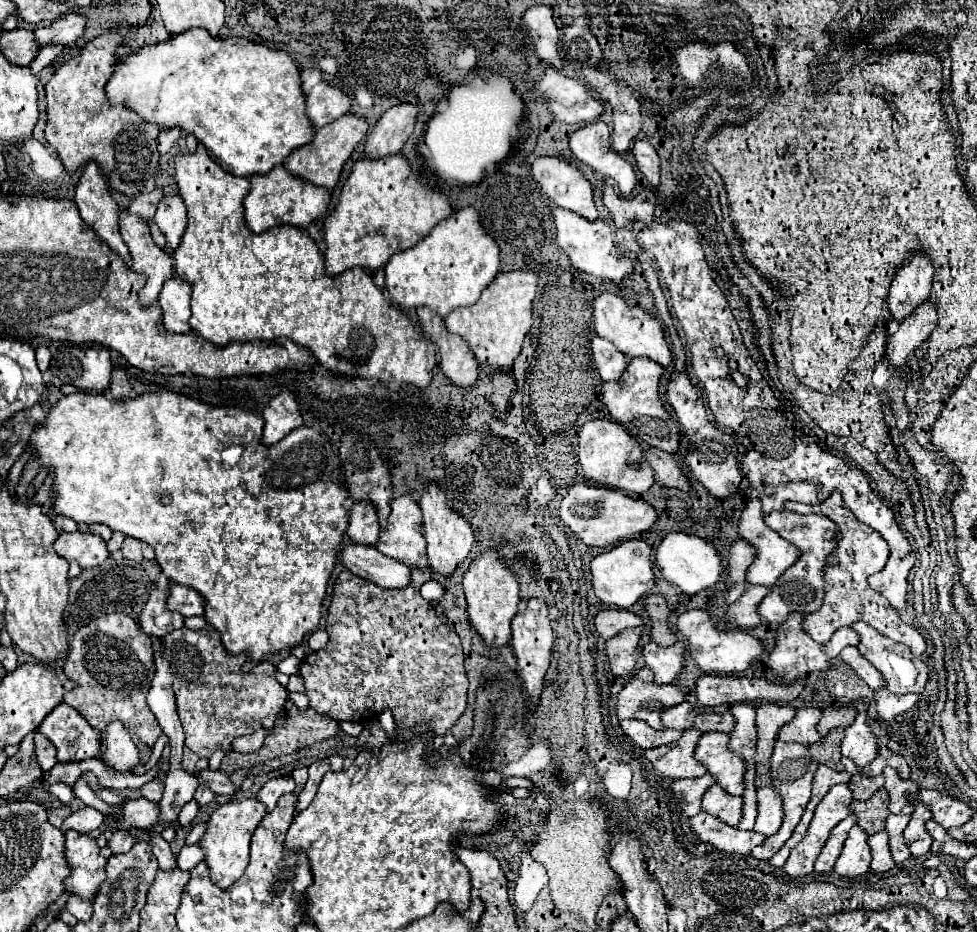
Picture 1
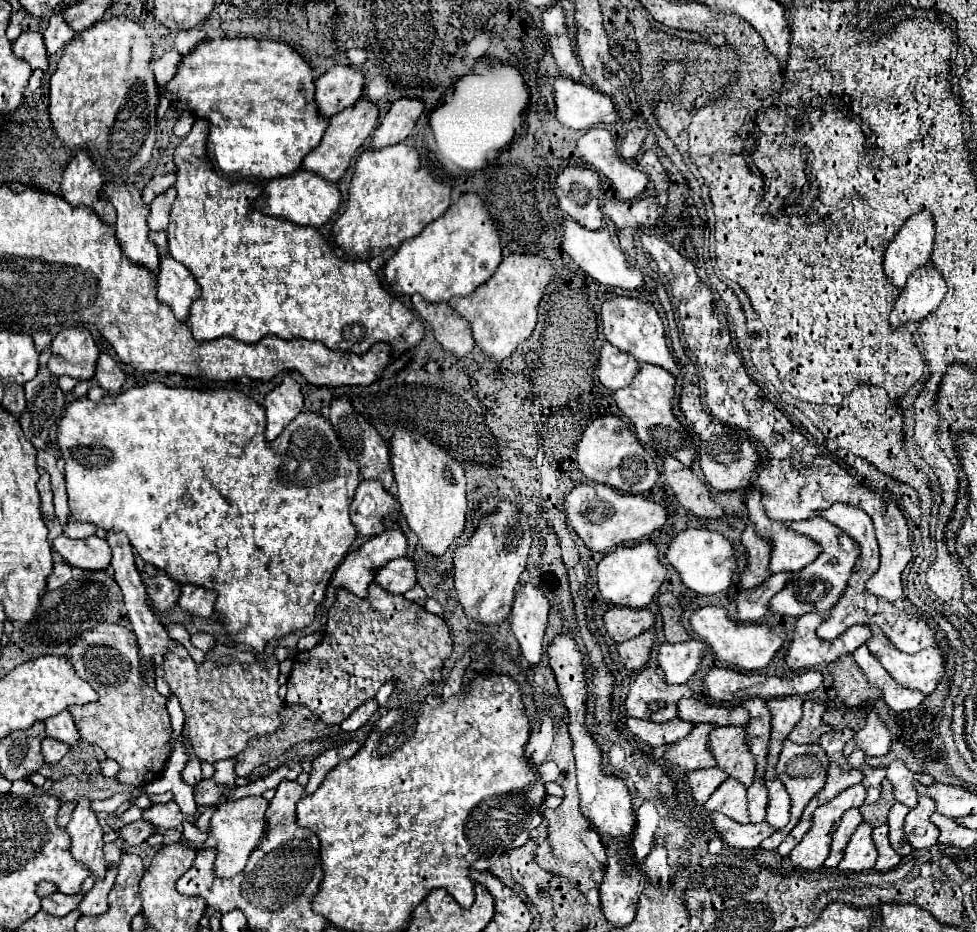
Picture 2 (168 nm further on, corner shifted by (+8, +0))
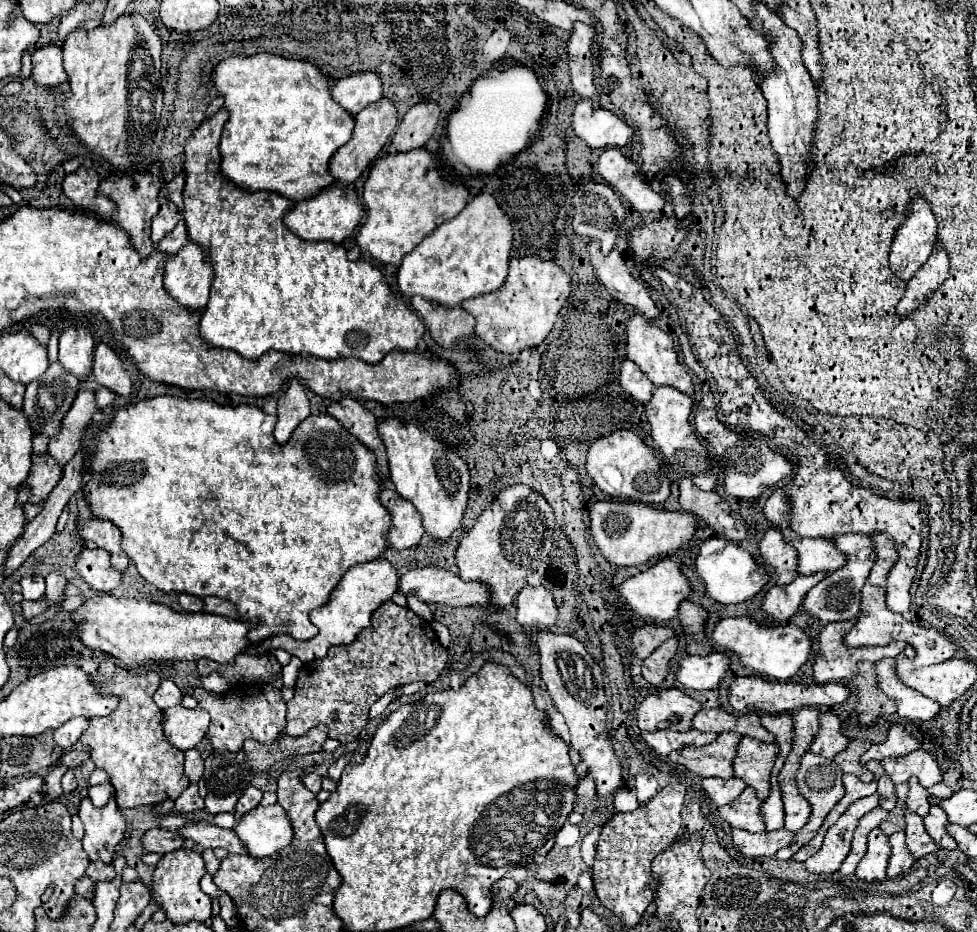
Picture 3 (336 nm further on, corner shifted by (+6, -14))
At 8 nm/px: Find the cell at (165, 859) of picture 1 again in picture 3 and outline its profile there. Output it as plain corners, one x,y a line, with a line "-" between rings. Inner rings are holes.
76,718
76,720
70,720
68,724
62,724
58,730
54,730
54,742
64,748
64,750
70,750
80,734
84,732
84,728
88,728
88,720
86,718

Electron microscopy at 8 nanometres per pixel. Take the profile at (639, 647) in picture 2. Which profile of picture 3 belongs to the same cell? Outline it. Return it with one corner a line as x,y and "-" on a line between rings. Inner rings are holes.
676,638
666,640
662,646
658,646
658,648
650,654
650,658
646,658
646,660
642,662
642,676
644,676
650,684
660,686
662,680
666,678
666,674
668,674
668,662
670,662
670,658
676,654
676,644
678,644

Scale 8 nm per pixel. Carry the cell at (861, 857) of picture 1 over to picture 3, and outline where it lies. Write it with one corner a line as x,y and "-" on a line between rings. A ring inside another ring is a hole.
874,828
868,834
868,850
856,866
856,876
866,882
884,880
886,864
888,864
888,836
884,836
878,828

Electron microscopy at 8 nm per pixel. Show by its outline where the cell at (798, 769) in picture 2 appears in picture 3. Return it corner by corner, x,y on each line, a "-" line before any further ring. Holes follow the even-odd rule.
806,752
806,754
800,758
800,768
798,768
798,774
796,774
796,784
798,784
798,792
810,802
812,814
810,814
808,822
794,834
792,842
790,842
786,848
782,848
782,850
778,850
778,852
774,854
776,860
790,860
792,854
794,854
798,848
802,848
804,844
808,844
808,840
812,840
812,836
818,832
818,828
820,828
822,820
826,818
826,814
828,814
828,812
834,808
834,804
844,796
844,786
842,786
842,772
840,772
840,768
836,768
836,764
834,764
832,760
826,760
826,758
816,756
816,754
810,754
810,752

